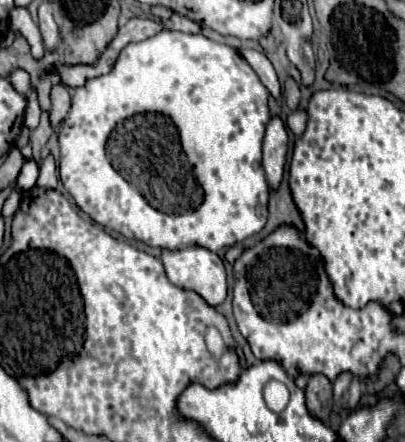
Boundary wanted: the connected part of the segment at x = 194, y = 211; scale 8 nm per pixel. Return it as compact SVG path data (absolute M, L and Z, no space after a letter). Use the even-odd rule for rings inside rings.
M163 29L161 33L157 33L145 41L129 43L121 51L117 63L113 65L113 69L107 75L89 79L83 87L75 89L75 93L71 97L71 109L69 109L69 115L63 121L63 127L59 133L59 149L61 149L59 177L61 177L61 183L73 195L75 203L95 223L99 223L107 229L113 229L127 239L135 239L149 247L159 247L159 249L167 249L167 251L197 245L197 247L217 253L223 247L231 247L231 245L251 237L253 233L259 233L267 221L269 187L267 187L265 173L261 167L263 133L265 133L265 125L271 119L267 97L269 97L269 91L265 89L265 85L261 85L257 73L241 57L241 53L237 49L215 43L201 33L193 35L193 33Z

